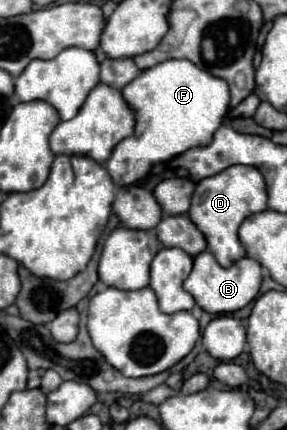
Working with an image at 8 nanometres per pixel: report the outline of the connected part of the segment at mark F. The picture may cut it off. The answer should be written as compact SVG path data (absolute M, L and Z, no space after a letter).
M167 60L155 68L143 70L123 90L125 102L135 112L135 134L121 140L105 168L117 186L129 186L145 178L145 172L159 162L167 162L187 148L207 146L225 118L253 116L259 106L255 94L247 96L237 108L229 106L229 86L225 80L203 72L189 60Z

